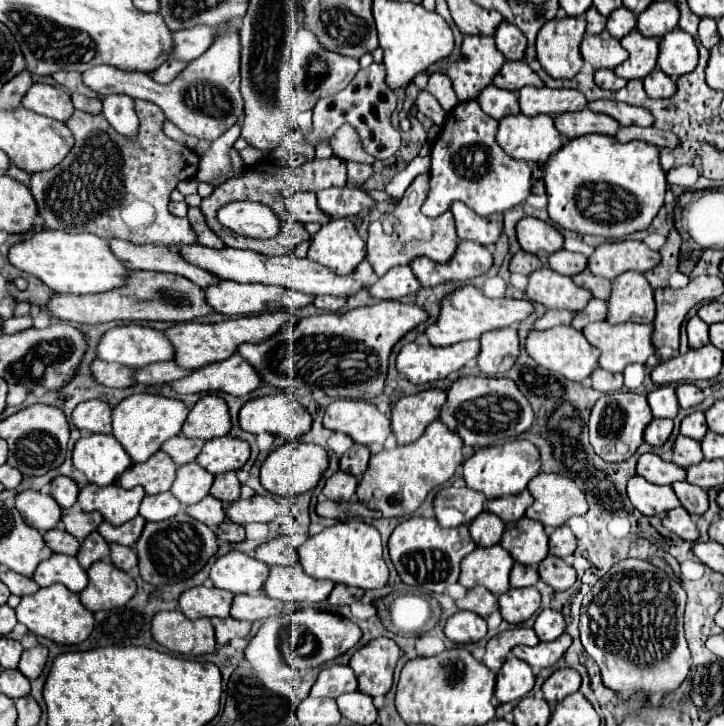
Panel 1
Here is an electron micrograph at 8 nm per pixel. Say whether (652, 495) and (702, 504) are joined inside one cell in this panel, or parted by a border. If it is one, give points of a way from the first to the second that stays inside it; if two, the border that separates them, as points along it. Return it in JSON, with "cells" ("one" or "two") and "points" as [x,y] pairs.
{"cells":"two","points":[[671,485],[673,491],[676,493],[676,496],[678,497],[678,500],[680,501],[681,507]]}

